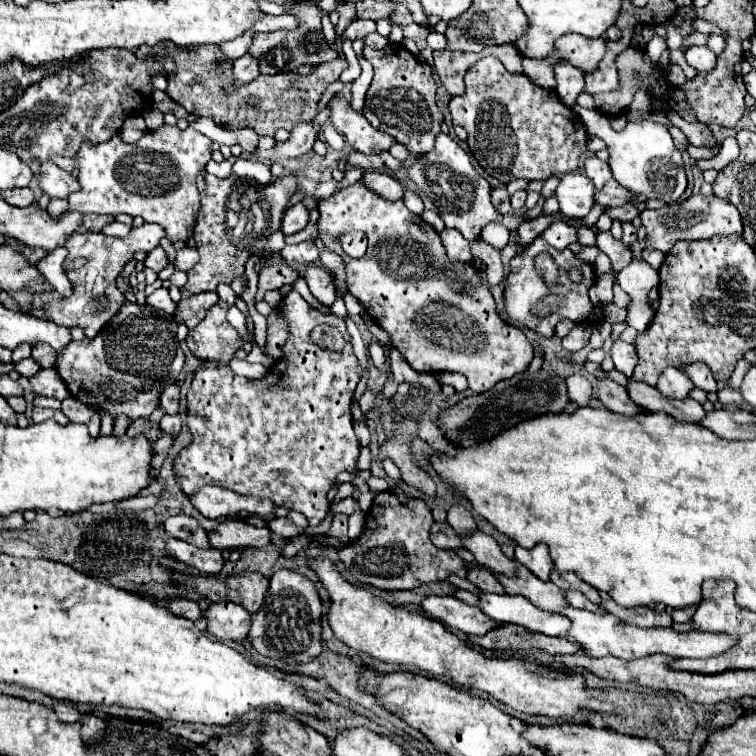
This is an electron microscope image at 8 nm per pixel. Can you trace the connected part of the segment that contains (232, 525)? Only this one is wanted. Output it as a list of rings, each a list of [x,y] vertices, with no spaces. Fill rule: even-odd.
[[[228,520],[222,522],[218,528],[214,528],[210,534],[210,544],[218,550],[222,548],[244,548],[244,546],[256,546],[264,548],[272,544],[272,530],[268,526],[254,526],[246,524],[244,520]]]

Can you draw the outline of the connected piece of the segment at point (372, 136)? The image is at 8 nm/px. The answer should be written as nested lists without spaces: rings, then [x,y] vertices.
[[[338,94],[330,98],[328,112],[336,132],[340,132],[346,138],[346,142],[362,154],[378,154],[382,150],[388,150],[396,142],[388,134],[372,128],[364,114],[356,112],[350,106],[350,102]]]

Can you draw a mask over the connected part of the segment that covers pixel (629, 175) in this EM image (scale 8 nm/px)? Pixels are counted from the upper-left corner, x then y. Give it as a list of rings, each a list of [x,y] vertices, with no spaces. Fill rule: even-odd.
[[[574,106],[574,112],[582,118],[582,122],[588,126],[586,130],[598,138],[602,138],[608,144],[610,152],[610,170],[618,184],[624,188],[638,188],[642,186],[642,178],[638,176],[658,176],[658,190],[664,190],[664,202],[672,204],[676,202],[684,190],[686,190],[686,170],[682,162],[682,154],[678,152],[668,128],[658,122],[640,120],[640,122],[628,122],[622,132],[612,130],[610,120],[606,114],[600,114],[598,110],[586,110],[582,106]]]

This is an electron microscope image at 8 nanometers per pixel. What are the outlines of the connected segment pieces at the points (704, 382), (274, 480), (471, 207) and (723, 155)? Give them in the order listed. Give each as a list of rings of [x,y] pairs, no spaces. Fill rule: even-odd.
[[[692,362],[692,364],[686,364],[686,366],[678,366],[678,370],[682,370],[694,382],[694,386],[698,386],[702,390],[706,390],[706,392],[710,392],[710,390],[716,392],[718,390],[716,380],[712,376],[712,370],[706,364]]]
[[[290,290],[282,298],[282,302],[278,304],[278,312],[282,312],[282,318],[288,322],[290,336],[282,346],[282,358],[270,368],[264,378],[238,378],[228,366],[202,368],[196,372],[186,394],[186,422],[192,434],[192,442],[184,446],[174,458],[174,474],[180,488],[188,496],[206,484],[224,486],[242,496],[270,498],[274,506],[302,512],[308,518],[308,524],[314,528],[324,520],[326,512],[330,510],[326,494],[334,478],[342,472],[348,472],[352,476],[360,474],[356,470],[360,444],[352,430],[350,412],[354,388],[360,380],[360,370],[350,338],[342,352],[318,348],[308,338],[316,324],[334,324],[334,320],[340,320],[338,316],[322,314],[294,290]]]
[[[440,132],[436,136],[436,146],[414,158],[408,164],[408,178],[418,186],[422,194],[432,198],[434,206],[438,206],[438,214],[444,220],[446,228],[456,228],[464,238],[474,238],[488,222],[502,222],[508,230],[516,230],[522,222],[522,214],[500,214],[490,202],[490,184],[486,178],[476,174],[468,154],[460,148],[460,144],[450,136]]]
[[[728,137],[722,142],[718,155],[710,160],[698,160],[696,166],[698,166],[702,172],[712,168],[718,171],[727,166],[732,160],[736,160],[738,154],[740,154],[740,150],[738,150],[736,138]]]

